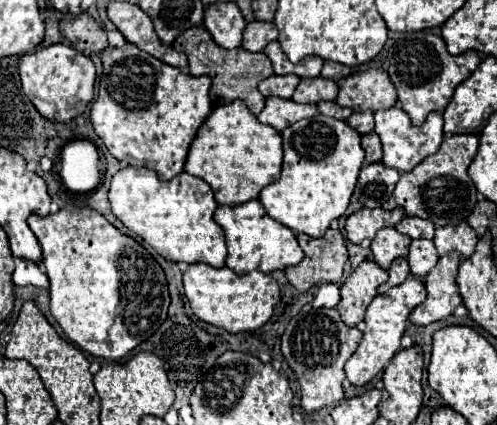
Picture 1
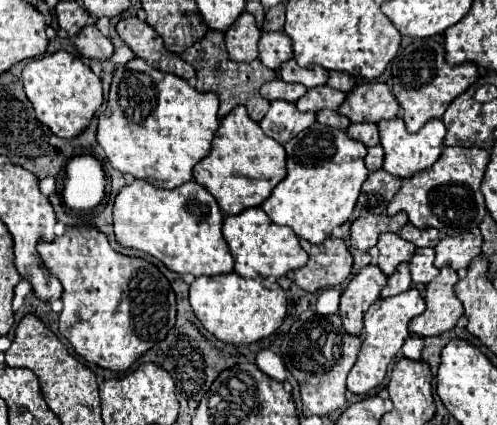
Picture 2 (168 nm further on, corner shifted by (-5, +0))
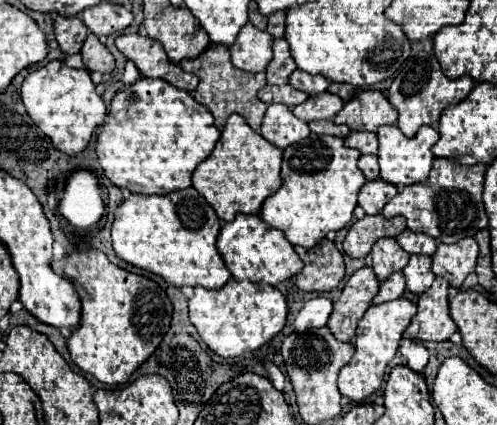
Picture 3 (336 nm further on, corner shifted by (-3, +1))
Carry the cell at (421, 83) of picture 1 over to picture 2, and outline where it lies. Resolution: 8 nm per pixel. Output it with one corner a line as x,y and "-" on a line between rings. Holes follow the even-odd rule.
404,38
398,56
392,60
390,86
392,94
404,110
404,124
408,132
420,130
428,120
442,118
450,102
466,92
480,76
478,68
472,62
450,66
444,58
444,48
434,38

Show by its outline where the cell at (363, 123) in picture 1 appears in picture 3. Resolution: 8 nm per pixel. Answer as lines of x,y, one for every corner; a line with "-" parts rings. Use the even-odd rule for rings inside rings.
350,131
350,135
344,139
344,145
358,149
360,153
372,153
378,151
378,137
370,131

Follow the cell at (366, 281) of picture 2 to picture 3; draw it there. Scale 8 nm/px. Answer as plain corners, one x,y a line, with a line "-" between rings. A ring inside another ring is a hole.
372,267
358,269
340,293
340,299
334,303
334,311
328,319
328,327
340,341
352,341
356,335
358,321
362,313
372,305
374,295
378,293
378,279

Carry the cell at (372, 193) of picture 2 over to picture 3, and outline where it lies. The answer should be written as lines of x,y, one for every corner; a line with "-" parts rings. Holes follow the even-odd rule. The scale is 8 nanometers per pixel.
382,179
366,181
358,195
358,205
366,211
366,215
378,215
382,207
398,193
396,185
386,183

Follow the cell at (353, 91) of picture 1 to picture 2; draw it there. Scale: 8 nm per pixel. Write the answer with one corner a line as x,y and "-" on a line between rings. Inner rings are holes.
366,82
356,86
346,102
340,106
340,114
350,118
350,122
374,122
396,118
400,110
400,104
392,96
386,84
380,82

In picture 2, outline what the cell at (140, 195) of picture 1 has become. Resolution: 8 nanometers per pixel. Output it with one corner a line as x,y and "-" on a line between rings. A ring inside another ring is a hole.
144,180
124,186
114,202
114,236
124,248
148,252
168,270
184,276
230,274
234,258
222,238
224,216
218,202
200,184
186,182
174,190
160,190

